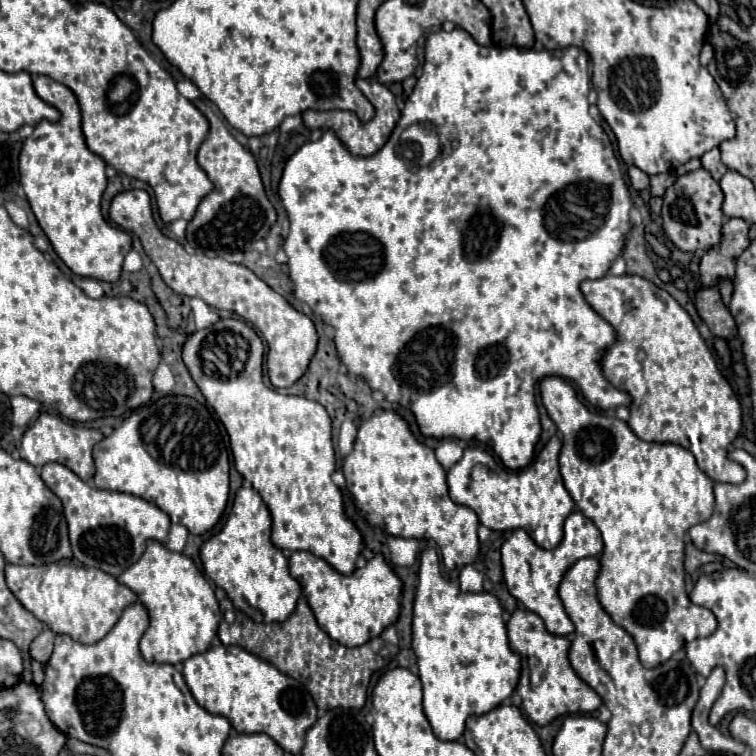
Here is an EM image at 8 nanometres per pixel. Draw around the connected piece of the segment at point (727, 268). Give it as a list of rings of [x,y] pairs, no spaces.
[[[728,219],[722,225],[722,241],[710,247],[700,259],[700,281],[716,285],[718,277],[734,277],[738,255],[750,245],[748,223],[744,219]]]

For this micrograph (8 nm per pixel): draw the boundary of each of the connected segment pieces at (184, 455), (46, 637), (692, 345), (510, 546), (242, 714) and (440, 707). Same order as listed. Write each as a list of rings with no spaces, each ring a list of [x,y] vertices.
[[[166,395],[152,401],[148,407],[140,407],[130,413],[120,427],[116,427],[108,437],[94,445],[96,475],[94,483],[98,489],[122,491],[142,497],[156,507],[160,507],[172,523],[184,525],[192,535],[202,535],[210,531],[228,503],[228,435],[216,415],[200,405],[192,397]]]
[[[44,629],[34,641],[32,641],[32,645],[30,645],[30,655],[32,655],[32,659],[36,659],[36,661],[40,661],[42,665],[50,659],[50,655],[52,655],[52,649],[54,649],[54,633],[50,631],[50,629]]]
[[[604,275],[600,279],[586,279],[580,285],[586,301],[590,307],[604,317],[616,331],[616,341],[602,353],[600,365],[604,377],[618,389],[626,391],[632,397],[630,429],[644,441],[656,441],[656,443],[676,443],[688,449],[694,457],[698,467],[712,479],[722,483],[742,483],[746,477],[746,471],[734,463],[728,461],[728,445],[736,439],[740,425],[742,425],[742,409],[740,403],[728,385],[728,381],[720,375],[716,361],[700,337],[696,325],[692,323],[690,315],[660,287],[654,283],[638,277],[638,275]]]
[[[572,511],[570,517],[564,523],[564,537],[562,541],[546,551],[542,547],[538,547],[530,535],[524,529],[516,529],[502,545],[500,555],[502,555],[502,573],[504,573],[504,581],[508,591],[530,611],[534,611],[536,615],[540,615],[546,623],[546,629],[554,635],[570,635],[574,631],[574,625],[570,621],[570,617],[564,611],[564,605],[558,597],[558,585],[566,573],[566,569],[570,565],[574,565],[578,559],[582,557],[600,557],[602,553],[602,537],[598,527],[584,517],[580,511]]]
[[[218,645],[218,647],[210,647],[206,653],[192,655],[190,659],[186,659],[182,663],[182,675],[184,675],[184,681],[186,681],[188,689],[192,691],[194,699],[196,699],[196,703],[200,707],[204,707],[208,713],[226,717],[238,733],[248,733],[248,735],[250,733],[266,733],[284,751],[290,751],[290,753],[300,753],[300,749],[304,745],[306,731],[318,719],[314,699],[300,681],[290,679],[288,675],[282,675],[274,665],[258,659],[256,655],[244,651],[238,645],[228,645],[228,647]]]
[[[426,547],[420,555],[412,615],[412,649],[424,687],[424,713],[434,735],[442,741],[460,739],[468,717],[492,711],[516,689],[520,657],[510,651],[498,599],[486,591],[458,595],[458,583],[444,579],[434,547]]]

